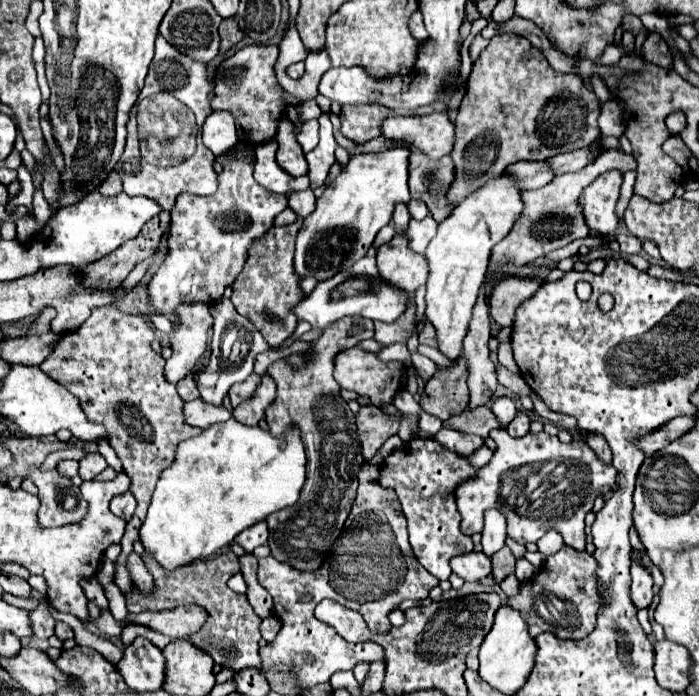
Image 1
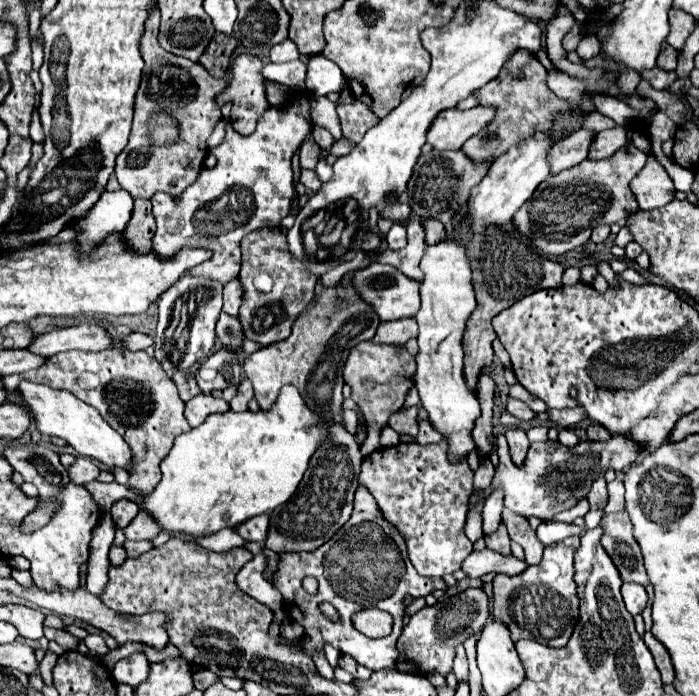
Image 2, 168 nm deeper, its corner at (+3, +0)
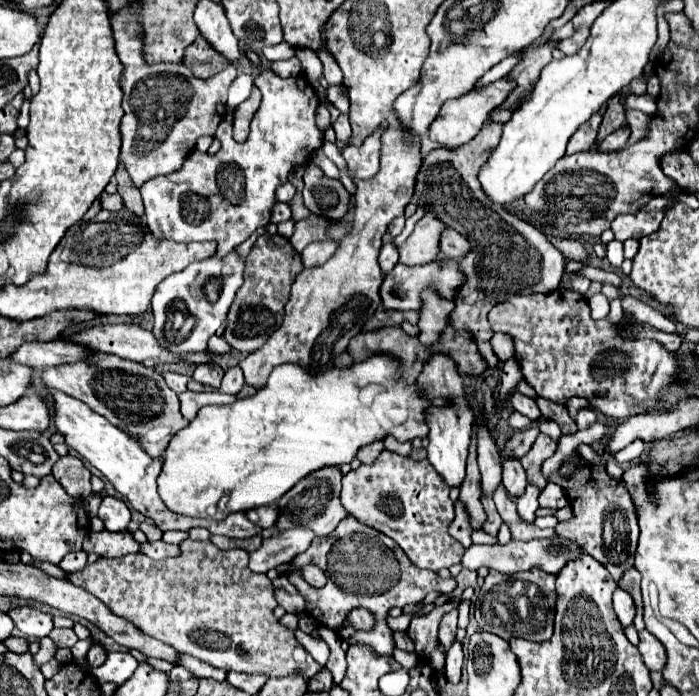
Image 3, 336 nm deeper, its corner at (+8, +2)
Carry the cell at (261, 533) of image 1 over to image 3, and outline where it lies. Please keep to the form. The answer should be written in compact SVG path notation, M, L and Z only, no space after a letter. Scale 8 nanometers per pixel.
M276 504L274 506L258 506L258 510L246 512L246 518L252 524L260 526L262 530L266 530L266 528L272 528L274 526L274 522L278 518L278 508L276 508Z

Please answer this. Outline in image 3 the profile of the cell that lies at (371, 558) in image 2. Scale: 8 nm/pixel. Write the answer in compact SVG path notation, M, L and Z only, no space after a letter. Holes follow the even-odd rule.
M346 516L338 528L330 534L330 536L316 536L310 544L310 548L302 554L298 554L292 562L290 562L292 570L288 572L288 580L298 588L298 592L304 596L306 600L306 614L312 616L320 626L326 626L338 634L348 634L342 626L344 616L354 608L354 606L368 606L368 610L376 616L376 626L372 630L372 634L348 634L346 642L350 646L354 644L364 644L370 646L374 650L376 656L392 656L396 644L394 644L394 636L392 630L386 622L388 618L388 610L394 606L406 606L406 604L416 604L422 602L424 596L432 590L446 594L452 592L456 588L456 580L448 578L442 580L436 572L430 570L418 570L408 556L404 554L404 550L392 542L392 538L388 538L386 534L362 524L360 520ZM302 566L322 566L328 582L324 588L314 588L310 586L304 578L302 578Z

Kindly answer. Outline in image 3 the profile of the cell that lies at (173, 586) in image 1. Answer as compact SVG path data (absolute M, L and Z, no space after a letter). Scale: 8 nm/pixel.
M184 540L180 544L180 556L176 558L164 558L164 560L152 560L144 554L128 554L128 556L122 556L122 558L98 558L94 564L88 564L86 568L74 572L68 576L68 580L72 580L74 584L82 586L84 590L88 590L90 594L94 594L96 598L100 598L116 616L122 616L126 620L130 620L136 628L140 628L144 634L152 636L152 638L158 638L162 642L166 642L168 646L176 648L180 654L190 654L214 668L222 668L226 672L234 670L234 672L246 672L246 674L264 674L264 676L276 676L276 678L282 678L282 676L294 676L294 674L302 674L304 678L314 678L322 666L316 664L312 660L312 656L298 644L298 640L294 638L294 632L280 626L278 620L274 618L274 608L276 608L276 600L274 600L274 588L272 588L272 582L268 580L266 574L256 574L248 568L248 552L242 550L242 548L232 548L232 550L220 550L218 546L214 546L210 540L208 542L196 542L196 540Z

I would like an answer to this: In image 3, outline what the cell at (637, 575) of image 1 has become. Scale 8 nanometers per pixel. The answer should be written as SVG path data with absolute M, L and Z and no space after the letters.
M618 588L618 590L614 592L614 610L616 610L618 620L622 622L622 626L632 624L632 620L634 620L634 600L632 600L632 596L630 596L626 590L622 590L622 588Z

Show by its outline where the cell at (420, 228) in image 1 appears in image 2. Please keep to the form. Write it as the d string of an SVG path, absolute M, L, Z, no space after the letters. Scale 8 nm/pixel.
M423 220L423 226L425 226L425 238L427 238L427 244L439 244L439 240L445 240L447 234L445 234L445 226L439 222L439 220Z

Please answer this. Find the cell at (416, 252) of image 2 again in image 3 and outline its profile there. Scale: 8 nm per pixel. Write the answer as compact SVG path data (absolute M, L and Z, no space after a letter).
M426 214L408 236L408 240L398 248L400 262L406 266L422 266L432 262L438 256L438 234L444 224L434 218L434 214Z

